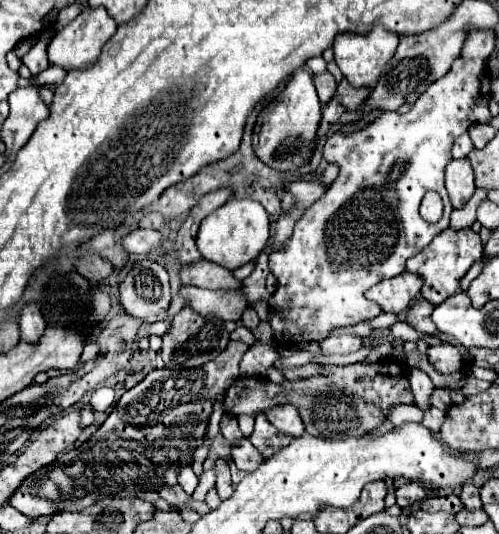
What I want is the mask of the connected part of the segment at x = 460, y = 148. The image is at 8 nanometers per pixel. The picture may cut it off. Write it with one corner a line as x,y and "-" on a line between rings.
463,134
453,144
453,158
465,158
471,150
473,150
473,142
471,142
469,134

